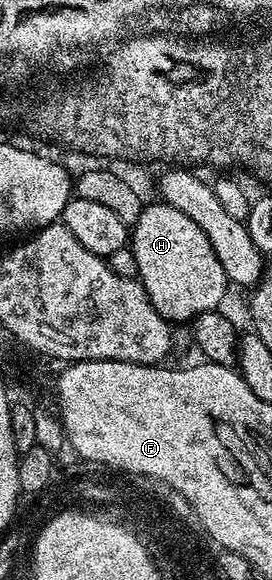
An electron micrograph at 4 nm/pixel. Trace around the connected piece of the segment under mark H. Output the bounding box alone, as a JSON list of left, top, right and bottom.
[128,203,228,323]

